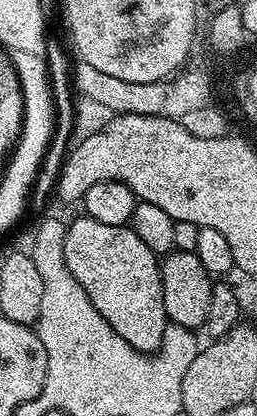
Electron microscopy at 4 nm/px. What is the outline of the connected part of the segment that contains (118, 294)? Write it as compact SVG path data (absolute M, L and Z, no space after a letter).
M80 216L72 223L68 223L65 238L61 241L61 251L63 252L63 260L67 264L67 272L71 272L71 276L75 276L75 280L79 280L79 288L83 288L83 292L87 292L87 300L91 300L91 304L95 304L95 312L99 312L99 316L103 316L103 320L107 320L107 324L111 324L111 328L115 328L115 332L119 332L119 336L123 336L123 340L127 340L127 344L131 344L136 350L140 350L143 354L152 354L161 347L163 340L163 332L167 325L165 309L163 308L163 284L161 283L161 263L158 255L151 252L151 248L147 248L147 244L143 244L143 240L139 240L139 236L135 236L135 232L128 225L116 226L115 224L99 224L99 220L88 216Z

